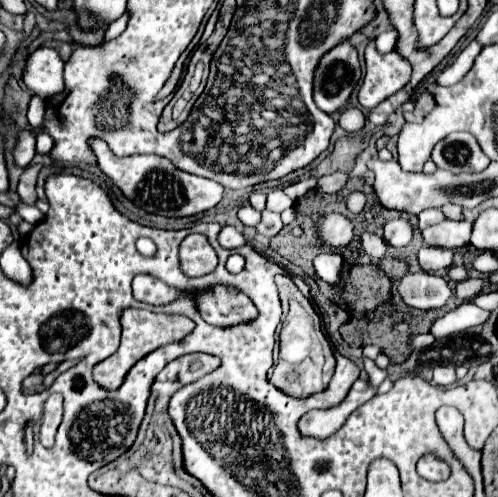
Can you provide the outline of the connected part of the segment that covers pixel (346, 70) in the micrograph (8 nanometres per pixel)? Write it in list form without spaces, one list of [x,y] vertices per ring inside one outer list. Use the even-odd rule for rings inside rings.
[[[350,42],[332,48],[320,62],[314,80],[314,100],[316,104],[334,114],[344,106],[344,102],[354,92],[362,76],[360,60]]]

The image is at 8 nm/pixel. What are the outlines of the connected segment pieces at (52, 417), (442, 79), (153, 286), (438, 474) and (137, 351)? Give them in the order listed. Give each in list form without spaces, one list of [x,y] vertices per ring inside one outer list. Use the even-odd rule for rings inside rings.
[[[52,394],[46,404],[44,404],[44,414],[42,414],[42,428],[40,428],[40,442],[42,446],[50,448],[54,444],[56,430],[62,420],[62,396]]]
[[[472,40],[472,42],[462,50],[462,54],[456,58],[456,62],[452,64],[452,68],[446,68],[446,70],[438,76],[438,84],[450,86],[450,84],[460,82],[460,80],[466,76],[466,72],[472,68],[474,58],[478,56],[478,50],[480,50],[480,48],[482,48],[480,42],[478,42],[478,40]]]
[[[138,274],[134,278],[134,296],[136,296],[136,300],[166,300],[164,304],[168,304],[170,300],[177,299],[180,296],[180,292],[176,288],[168,286],[166,282],[150,276],[150,274]]]
[[[424,456],[418,462],[418,474],[431,481],[444,481],[450,476],[450,468],[448,464],[444,464],[442,460],[436,460],[434,456]]]
[[[127,308],[122,312],[122,344],[120,348],[108,356],[106,360],[102,360],[100,364],[94,366],[94,380],[106,388],[106,390],[116,390],[128,368],[132,368],[132,364],[136,364],[136,360],[140,360],[142,356],[150,354],[152,350],[170,344],[170,342],[178,342],[182,340],[188,332],[192,332],[192,320],[188,320],[186,316],[178,314],[155,313],[145,309]]]

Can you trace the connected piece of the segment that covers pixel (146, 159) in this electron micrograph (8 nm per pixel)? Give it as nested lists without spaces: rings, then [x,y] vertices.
[[[90,138],[88,146],[96,154],[96,160],[102,172],[116,182],[116,186],[122,190],[122,194],[128,200],[132,200],[136,206],[148,212],[154,212],[160,216],[192,216],[206,208],[214,208],[222,200],[224,188],[218,182],[180,172],[162,156],[142,154],[142,156],[118,158],[112,154],[112,150],[102,138]]]

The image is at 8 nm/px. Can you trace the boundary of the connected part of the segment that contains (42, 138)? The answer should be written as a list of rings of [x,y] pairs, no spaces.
[[[40,132],[40,134],[38,134],[38,138],[36,138],[36,151],[41,154],[48,154],[48,152],[50,152],[50,148],[52,148],[52,144],[54,144],[52,136],[50,136],[50,134],[46,134],[46,132]]]

